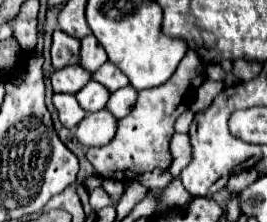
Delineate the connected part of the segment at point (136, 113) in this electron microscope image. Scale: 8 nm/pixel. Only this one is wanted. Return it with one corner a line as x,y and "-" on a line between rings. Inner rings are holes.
189,50
185,58
179,62
175,74
163,86
139,92
135,108
131,108
129,116
119,120
117,134
109,144
87,148
87,160
93,164
95,172
103,178
113,178
121,180
123,184
129,184
131,178
137,174
151,172
155,168
167,170
171,166
169,140
175,132
173,124
177,116
191,106
193,96
197,88
203,84
203,80
205,80
205,66
199,60
199,56
193,50

